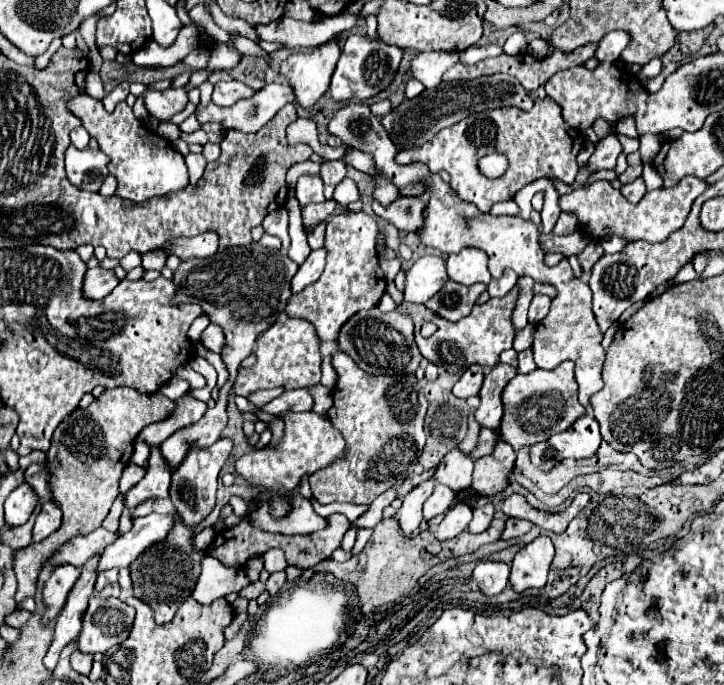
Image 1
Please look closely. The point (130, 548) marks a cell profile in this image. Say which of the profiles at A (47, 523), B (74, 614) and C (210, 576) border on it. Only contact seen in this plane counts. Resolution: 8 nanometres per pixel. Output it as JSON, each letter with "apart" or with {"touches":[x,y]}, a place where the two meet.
{"A":"apart","B":{"touches":[98,562]},"C":"apart"}

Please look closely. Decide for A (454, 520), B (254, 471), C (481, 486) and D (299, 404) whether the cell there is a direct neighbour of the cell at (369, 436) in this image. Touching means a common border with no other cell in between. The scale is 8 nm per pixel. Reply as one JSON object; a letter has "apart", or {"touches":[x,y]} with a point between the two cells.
{"A":"apart","B":{"touches":[344,445]},"C":"apart","D":"apart"}

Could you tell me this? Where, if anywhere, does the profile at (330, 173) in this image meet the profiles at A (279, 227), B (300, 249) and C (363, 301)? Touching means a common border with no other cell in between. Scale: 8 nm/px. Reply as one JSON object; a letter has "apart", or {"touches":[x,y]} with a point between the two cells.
{"A":"apart","B":"apart","C":"apart"}

